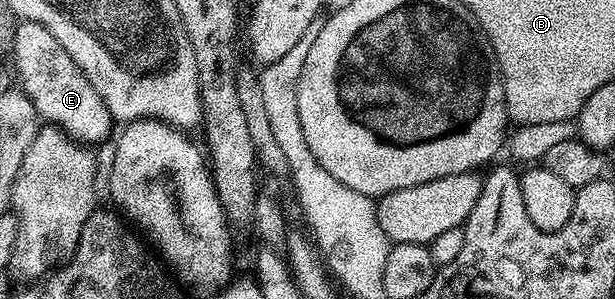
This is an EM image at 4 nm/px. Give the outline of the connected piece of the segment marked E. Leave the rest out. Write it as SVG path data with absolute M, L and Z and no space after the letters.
M20 21L16 28L16 40L21 90L27 95L33 108L37 108L40 119L52 126L60 126L69 137L77 142L100 144L108 141L112 137L113 119L109 108L105 108L105 100L101 100L101 96L97 96L97 88L93 88L93 84L89 84L85 72L81 72L81 68L77 68L73 56L69 56L69 52L65 52L65 48L61 48L61 44L57 44L57 40L53 40L53 32L49 32L49 28L41 28L41 24L36 22Z

